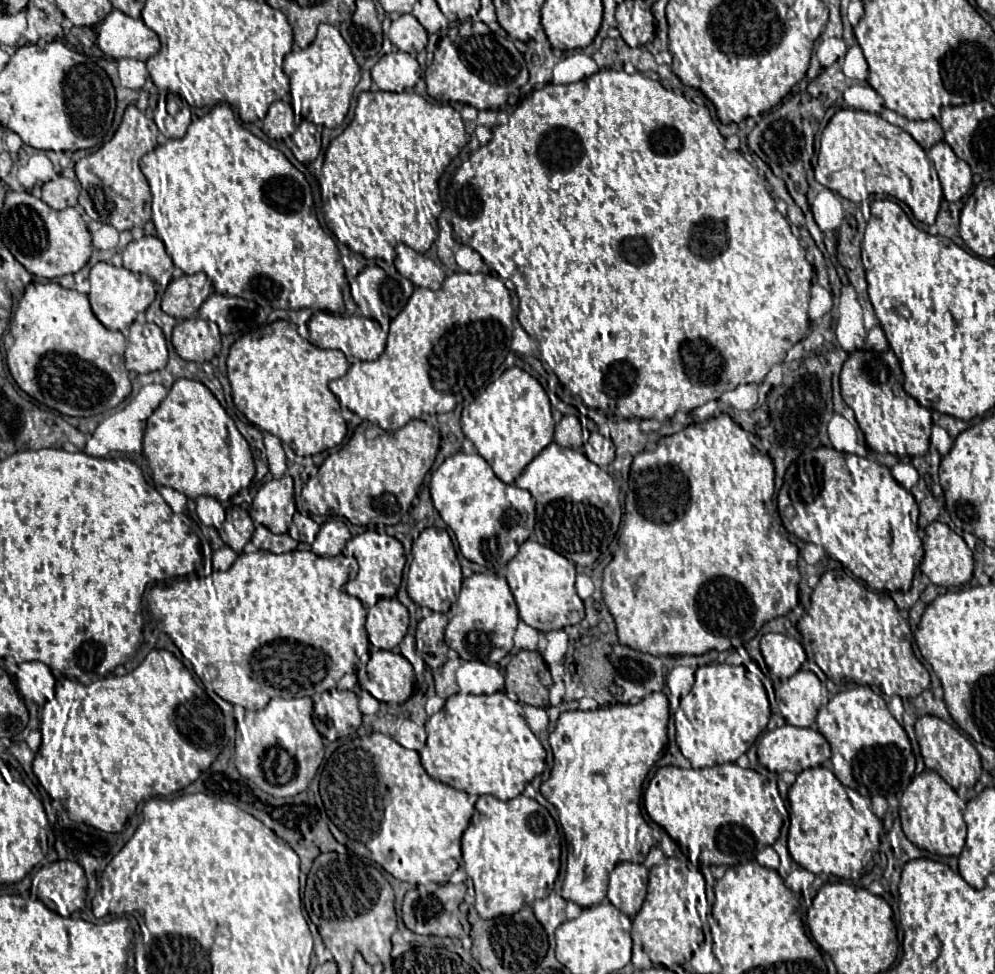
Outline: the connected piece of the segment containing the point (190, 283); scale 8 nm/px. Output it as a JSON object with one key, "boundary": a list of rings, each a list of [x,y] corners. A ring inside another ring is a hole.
{"boundary":[[[203,272],[193,276],[183,274],[169,282],[163,294],[161,308],[165,314],[173,316],[175,320],[185,320],[195,316],[195,312],[209,298],[211,292],[213,292],[213,284],[209,278],[205,280]]]}

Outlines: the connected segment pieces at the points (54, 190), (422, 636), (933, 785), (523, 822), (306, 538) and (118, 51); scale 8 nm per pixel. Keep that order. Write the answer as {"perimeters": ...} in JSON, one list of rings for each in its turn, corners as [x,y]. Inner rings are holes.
{"perimeters":[[[[63,176],[43,184],[43,202],[53,210],[63,210],[67,206],[77,206],[81,184],[77,180],[67,180]]],[[[433,612],[431,616],[423,618],[417,624],[417,634],[415,634],[415,642],[417,642],[417,650],[423,656],[425,664],[431,668],[439,668],[447,662],[447,644],[443,640],[443,632],[447,626],[447,616]]],[[[925,770],[913,778],[901,798],[899,818],[905,836],[921,850],[927,850],[937,856],[959,856],[965,846],[965,800],[957,796],[957,792],[941,780],[941,776],[933,770]]],[[[479,796],[475,804],[475,814],[463,832],[461,840],[465,872],[475,884],[475,908],[481,918],[505,916],[519,912],[523,904],[531,904],[537,898],[545,898],[559,872],[559,856],[561,856],[561,840],[557,832],[557,824],[551,814],[533,798],[517,796],[513,800],[497,800],[495,796]]],[[[295,512],[288,534],[298,542],[312,544],[319,532],[320,526],[310,516]]],[[[113,10],[101,24],[97,24],[97,44],[111,58],[147,60],[159,50],[159,38],[143,20],[135,20],[119,10]]]]}

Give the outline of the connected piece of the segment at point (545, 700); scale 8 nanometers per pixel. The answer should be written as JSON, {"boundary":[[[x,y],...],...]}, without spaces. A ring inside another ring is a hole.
{"boundary":[[[519,650],[509,658],[505,670],[505,690],[513,690],[521,704],[539,708],[549,706],[549,688],[553,680],[539,652]]]}

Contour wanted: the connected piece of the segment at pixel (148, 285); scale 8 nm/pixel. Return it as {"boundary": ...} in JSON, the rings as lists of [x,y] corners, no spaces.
{"boundary":[[[97,262],[91,268],[89,274],[89,302],[93,308],[93,314],[99,318],[99,322],[109,330],[125,330],[135,322],[139,312],[145,312],[147,306],[155,300],[155,286],[153,280],[145,274],[133,274],[127,268],[117,268],[107,262]]]}

